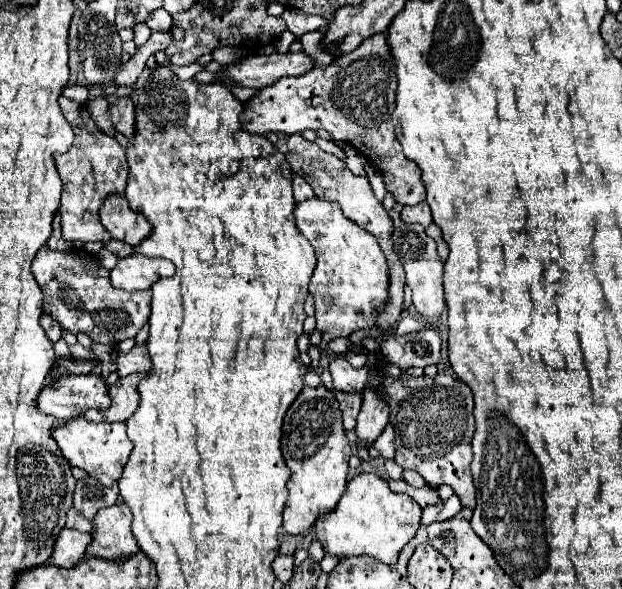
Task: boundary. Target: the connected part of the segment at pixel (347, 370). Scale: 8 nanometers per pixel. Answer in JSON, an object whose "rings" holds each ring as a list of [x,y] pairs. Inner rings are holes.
{"rings":[[[335,358],[331,364],[329,364],[329,372],[333,376],[333,384],[335,384],[335,390],[341,390],[341,392],[347,392],[347,394],[353,394],[353,392],[359,392],[363,394],[365,388],[367,388],[367,378],[369,378],[369,366],[363,366],[363,368],[353,368],[345,358]]]}

